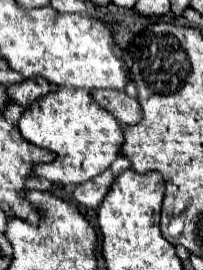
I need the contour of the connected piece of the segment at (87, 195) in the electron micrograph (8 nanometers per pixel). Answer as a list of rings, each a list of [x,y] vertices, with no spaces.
[[[105,171],[97,177],[93,177],[91,181],[85,181],[81,185],[77,185],[73,189],[73,199],[79,203],[79,205],[85,205],[89,209],[97,209],[101,199],[105,197],[107,189],[111,187],[113,183],[113,173],[111,171]]]

